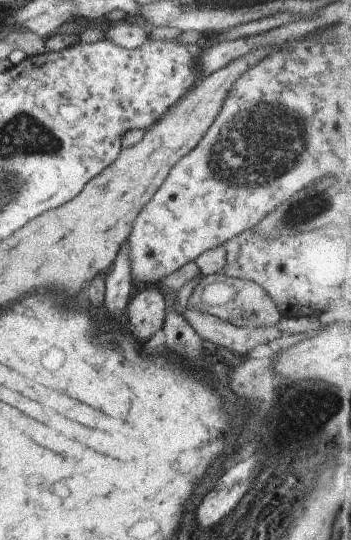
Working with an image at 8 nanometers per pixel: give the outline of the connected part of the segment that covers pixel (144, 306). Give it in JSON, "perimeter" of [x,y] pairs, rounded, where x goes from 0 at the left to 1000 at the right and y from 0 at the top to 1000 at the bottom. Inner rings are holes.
{"perimeter":[[[453,533],[396,539],[362,565],[362,598],[385,631],[419,631],[459,609],[473,559]]]}

